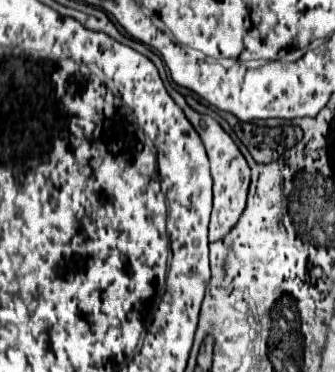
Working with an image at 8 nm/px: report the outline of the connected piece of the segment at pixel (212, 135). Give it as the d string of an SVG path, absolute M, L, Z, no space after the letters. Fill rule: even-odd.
M176 102L176 104L182 108L182 112L186 114L190 124L202 138L208 158L210 158L212 178L214 178L214 210L212 210L212 220L210 220L210 242L216 242L216 240L222 240L232 230L232 226L236 226L240 214L244 212L248 186L250 186L250 168L246 164L246 158L234 144L234 140L222 130L222 126L214 118L194 112L186 102Z

